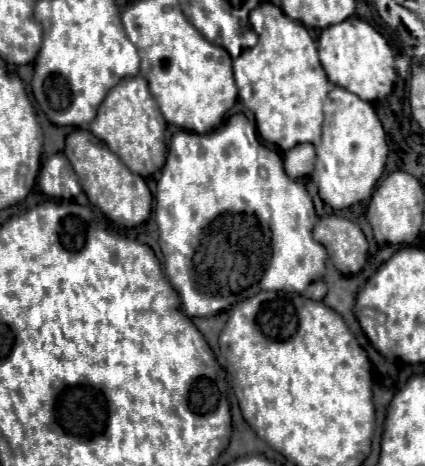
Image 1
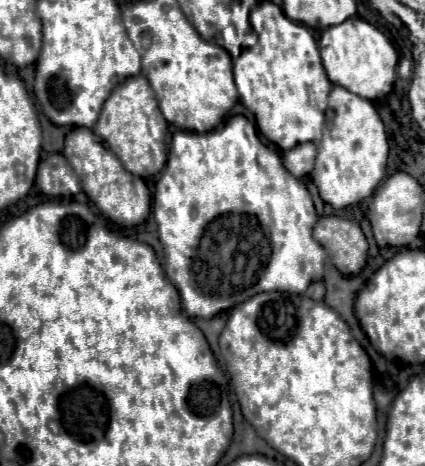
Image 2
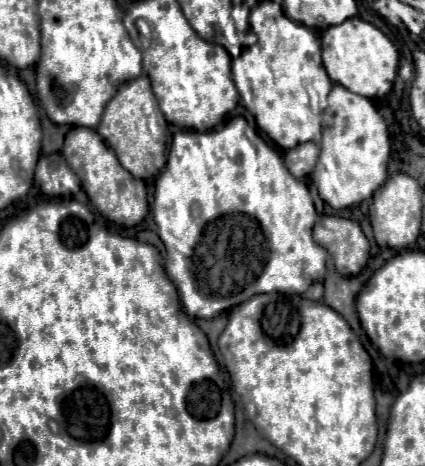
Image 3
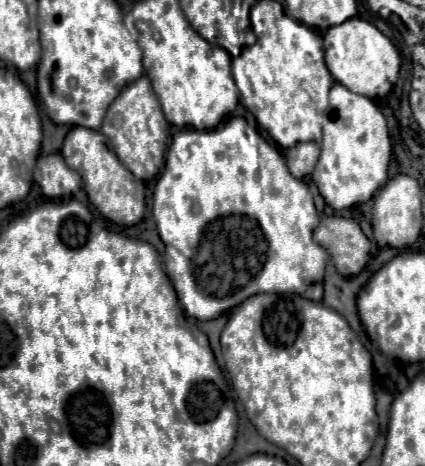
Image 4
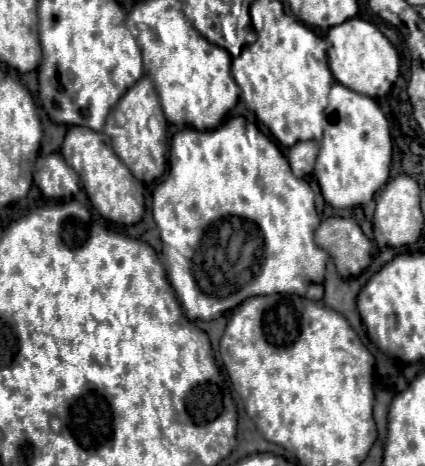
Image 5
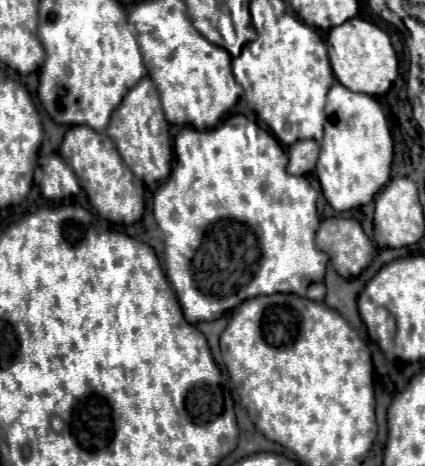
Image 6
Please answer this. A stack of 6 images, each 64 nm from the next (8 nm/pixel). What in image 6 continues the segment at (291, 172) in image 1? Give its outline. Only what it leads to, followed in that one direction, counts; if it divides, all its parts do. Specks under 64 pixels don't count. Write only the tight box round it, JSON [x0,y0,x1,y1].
[288,140,320,176]

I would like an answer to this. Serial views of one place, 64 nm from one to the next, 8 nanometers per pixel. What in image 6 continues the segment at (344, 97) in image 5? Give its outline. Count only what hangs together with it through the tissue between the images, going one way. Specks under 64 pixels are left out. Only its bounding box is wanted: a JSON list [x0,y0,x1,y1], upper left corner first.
[316,79,394,212]

